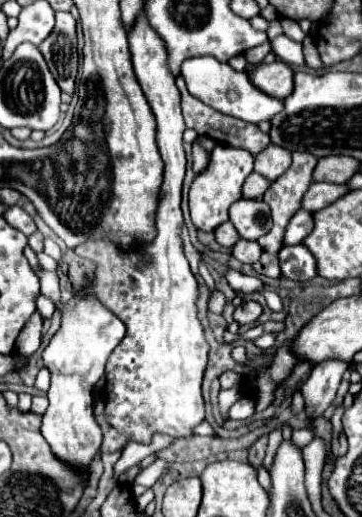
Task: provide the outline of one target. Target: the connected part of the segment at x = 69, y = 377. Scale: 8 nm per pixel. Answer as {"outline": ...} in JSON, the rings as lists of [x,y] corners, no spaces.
{"outline":[[[85,278],[83,288],[69,302],[59,304],[61,326],[43,350],[43,362],[51,372],[51,388],[47,392],[49,408],[43,414],[41,434],[57,458],[85,468],[91,464],[101,444],[101,432],[93,418],[93,386],[103,376],[109,354],[125,336],[125,324],[89,292],[91,288],[93,278]]]}

